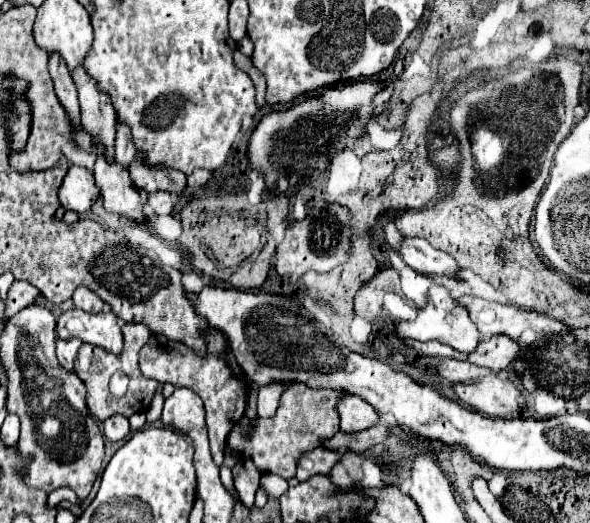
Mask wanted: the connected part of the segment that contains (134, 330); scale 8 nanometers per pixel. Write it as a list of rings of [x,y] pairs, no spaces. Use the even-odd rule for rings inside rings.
[[[123,323],[121,331],[123,331],[123,351],[119,355],[105,353],[105,349],[89,343],[83,343],[81,349],[77,351],[77,361],[73,371],[77,373],[77,377],[81,377],[81,381],[87,387],[87,407],[90,416],[99,421],[105,421],[115,413],[121,413],[129,418],[133,413],[147,411],[151,405],[155,387],[159,385],[157,381],[143,377],[137,363],[141,347],[153,335],[149,327],[141,323]]]

